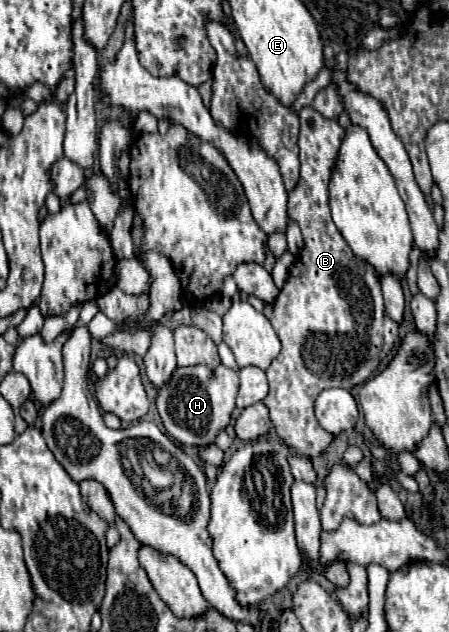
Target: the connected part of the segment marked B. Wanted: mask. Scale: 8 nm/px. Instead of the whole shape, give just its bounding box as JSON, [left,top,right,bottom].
[264,106,398,458]

